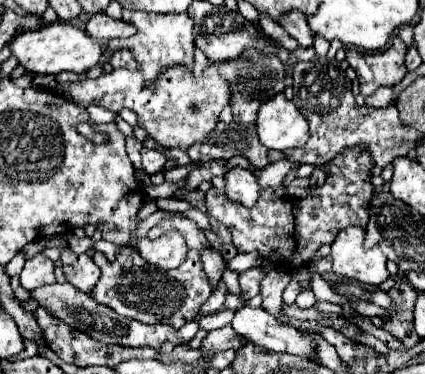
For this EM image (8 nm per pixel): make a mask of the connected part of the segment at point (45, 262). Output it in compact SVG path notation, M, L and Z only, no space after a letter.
M43 254L29 258L25 262L21 276L19 276L19 282L25 290L33 290L33 288L39 288L39 286L45 286L45 284L53 284L55 282L53 262Z

